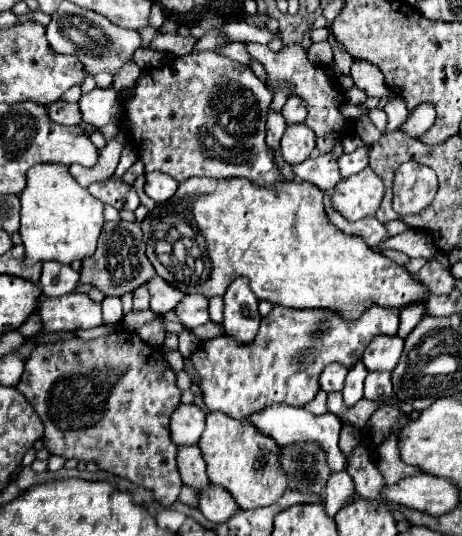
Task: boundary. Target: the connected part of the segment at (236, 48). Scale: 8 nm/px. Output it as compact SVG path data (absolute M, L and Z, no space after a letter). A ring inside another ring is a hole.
M228 42L228 44L224 44L222 48L216 48L214 52L220 54L220 56L224 56L224 58L232 58L232 60L236 60L236 62L248 64L248 62L250 62L250 54L244 52L244 50L246 50L246 48L244 48L242 42Z

